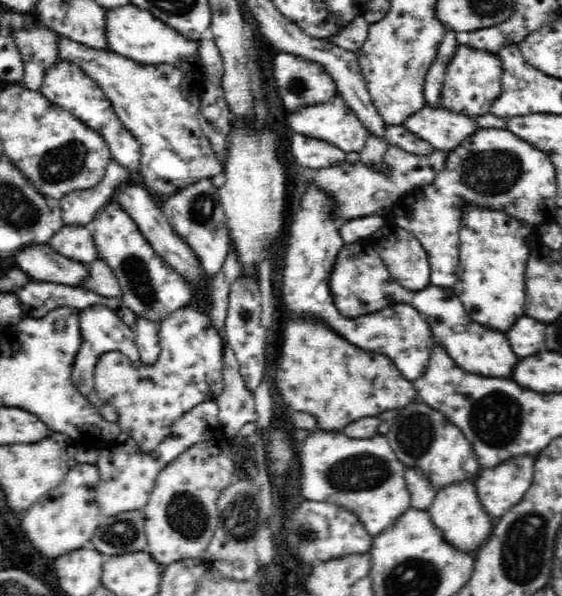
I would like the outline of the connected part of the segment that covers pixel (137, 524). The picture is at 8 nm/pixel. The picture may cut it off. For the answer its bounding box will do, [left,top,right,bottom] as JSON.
[91,511,147,557]

